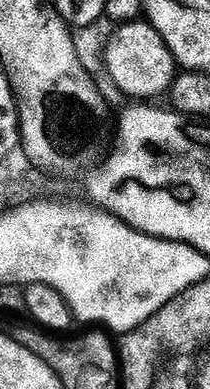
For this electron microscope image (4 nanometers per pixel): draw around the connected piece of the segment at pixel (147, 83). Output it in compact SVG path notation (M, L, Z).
M140 20L120 25L114 31L110 45L106 49L105 74L123 94L135 98L131 100L159 100L171 89L177 77L175 55L165 44L165 40L150 22Z

